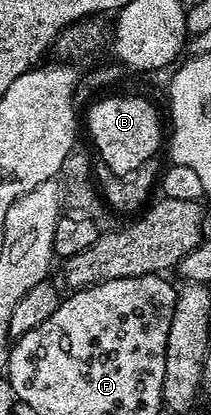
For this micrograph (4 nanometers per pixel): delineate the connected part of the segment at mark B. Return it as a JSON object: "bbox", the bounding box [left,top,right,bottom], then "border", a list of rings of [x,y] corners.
{"bbox":[84,94,164,174],"border":[[[114,94],[111,98],[102,98],[87,114],[84,114],[84,126],[90,129],[90,138],[94,141],[94,146],[98,149],[98,154],[102,157],[102,166],[114,174],[127,174],[140,164],[144,164],[148,159],[155,157],[159,152],[158,145],[163,145],[164,130],[162,134],[162,122],[158,119],[158,110],[146,98],[141,98],[138,94]]]}

